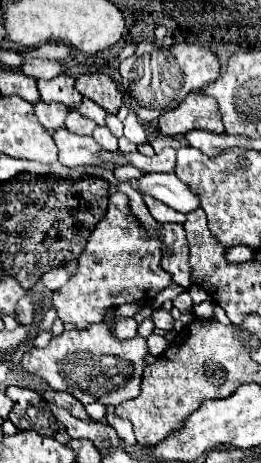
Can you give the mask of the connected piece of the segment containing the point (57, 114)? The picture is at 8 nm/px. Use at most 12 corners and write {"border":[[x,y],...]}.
{"border":[[35,104],[39,122],[55,132],[63,126],[67,108],[63,104]]}

